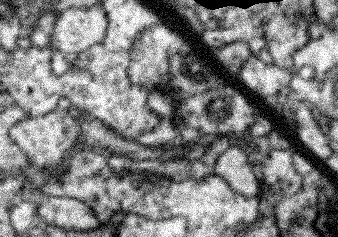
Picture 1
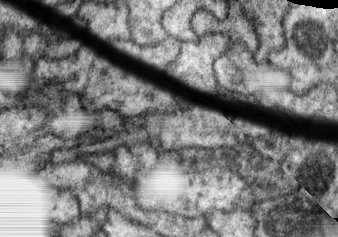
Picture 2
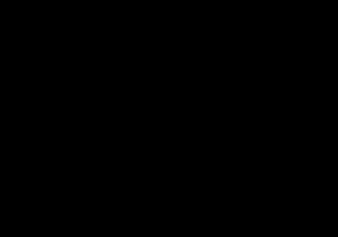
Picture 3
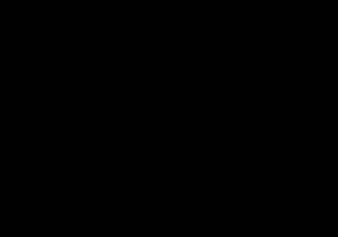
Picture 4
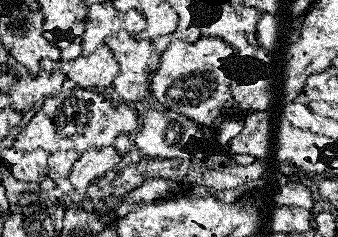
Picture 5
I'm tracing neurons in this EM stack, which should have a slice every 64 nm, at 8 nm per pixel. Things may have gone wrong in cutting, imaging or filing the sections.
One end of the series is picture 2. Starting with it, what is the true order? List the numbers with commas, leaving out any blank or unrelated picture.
2, 5, 1

